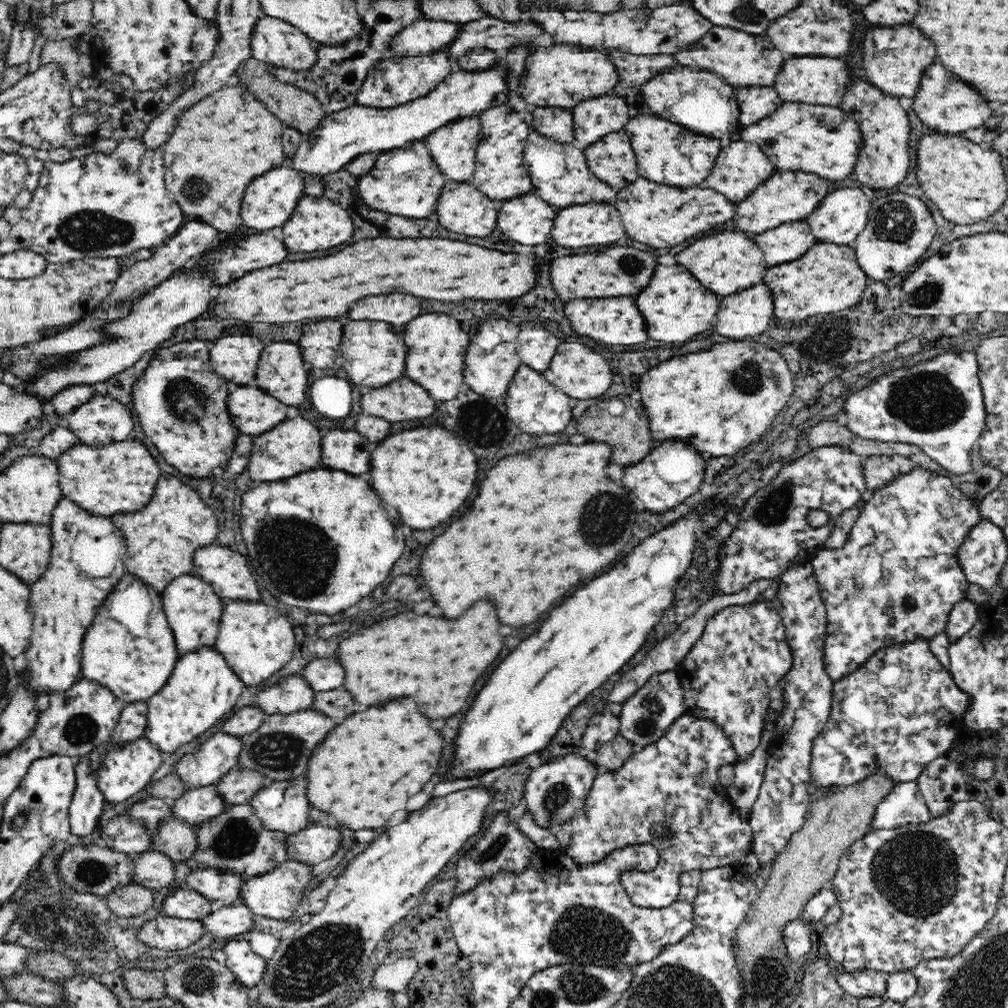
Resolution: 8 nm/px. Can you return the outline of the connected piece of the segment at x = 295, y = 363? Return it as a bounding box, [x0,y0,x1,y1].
[253,342,308,406]

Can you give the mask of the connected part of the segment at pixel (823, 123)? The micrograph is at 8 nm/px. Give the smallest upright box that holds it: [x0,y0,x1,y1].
[738,102,858,180]

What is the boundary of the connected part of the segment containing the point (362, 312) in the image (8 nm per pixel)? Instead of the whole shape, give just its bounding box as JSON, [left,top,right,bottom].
[350,294,420,324]

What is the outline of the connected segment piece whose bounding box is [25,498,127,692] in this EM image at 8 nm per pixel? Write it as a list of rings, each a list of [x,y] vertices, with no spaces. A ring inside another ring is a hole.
[[[60,498],[56,508],[52,512],[50,530],[52,530],[52,558],[48,570],[33,582],[31,588],[30,608],[33,614],[32,638],[29,648],[25,652],[27,668],[31,674],[33,686],[41,686],[45,690],[66,690],[70,684],[80,677],[80,644],[86,635],[98,606],[104,602],[106,596],[114,584],[126,572],[123,564],[126,559],[126,550],[122,550],[122,562],[118,562],[118,570],[112,572],[112,576],[104,576],[108,588],[98,588],[94,582],[100,576],[92,576],[84,570],[80,570],[74,564],[72,558],[72,546],[76,544],[76,538],[80,532],[84,532],[88,538],[104,538],[116,528],[112,526],[110,518],[94,516],[68,498]],[[106,528],[106,530],[100,530]]]

